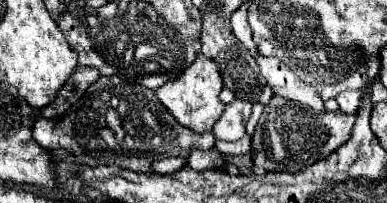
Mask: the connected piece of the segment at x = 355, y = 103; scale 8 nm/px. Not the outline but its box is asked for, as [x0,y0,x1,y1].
[336,90,362,114]

